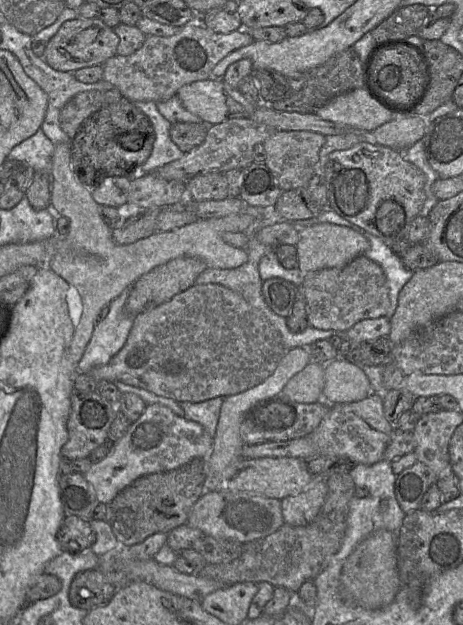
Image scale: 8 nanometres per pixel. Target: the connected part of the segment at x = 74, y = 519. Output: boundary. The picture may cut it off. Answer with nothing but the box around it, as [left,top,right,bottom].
[57,516,95,553]

